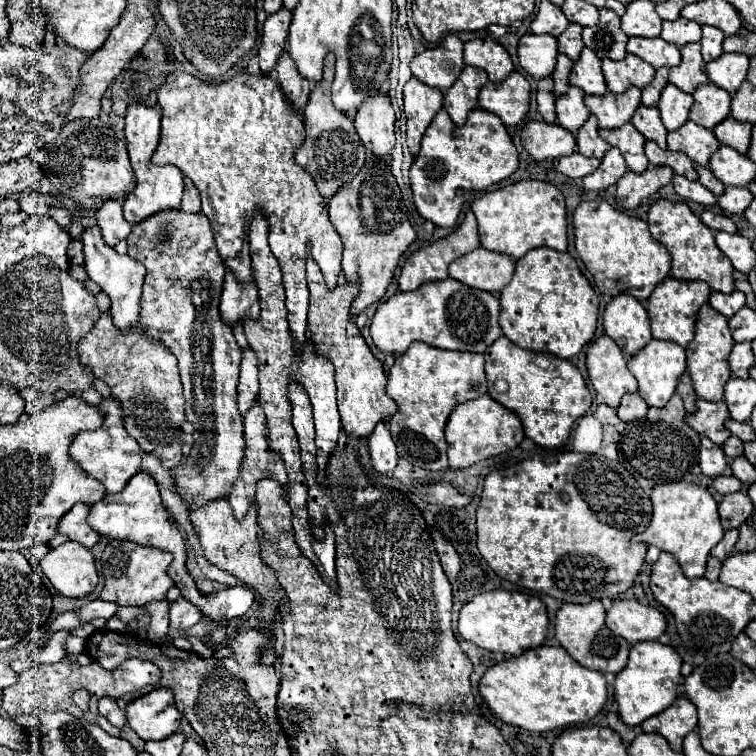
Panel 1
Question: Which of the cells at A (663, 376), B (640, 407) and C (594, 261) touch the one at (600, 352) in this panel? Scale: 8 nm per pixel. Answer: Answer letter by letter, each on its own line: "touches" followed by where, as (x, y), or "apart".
A: touches (632, 374)
B: touches (624, 395)
C: apart

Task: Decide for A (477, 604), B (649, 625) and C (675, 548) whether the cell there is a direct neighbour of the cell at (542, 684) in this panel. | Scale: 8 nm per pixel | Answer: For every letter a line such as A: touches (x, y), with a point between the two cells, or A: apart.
A: touches (526, 649)
B: apart
C: apart

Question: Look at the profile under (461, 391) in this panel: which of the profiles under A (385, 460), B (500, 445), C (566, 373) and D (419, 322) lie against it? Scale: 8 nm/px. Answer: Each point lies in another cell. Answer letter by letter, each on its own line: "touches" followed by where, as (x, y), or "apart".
A: touches (392, 438)
B: touches (446, 423)
C: touches (485, 372)
D: touches (438, 347)

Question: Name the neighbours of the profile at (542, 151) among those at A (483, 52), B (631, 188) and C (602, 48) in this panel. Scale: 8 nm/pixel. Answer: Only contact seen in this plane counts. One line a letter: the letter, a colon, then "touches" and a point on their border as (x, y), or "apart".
A: apart
B: apart
C: apart

